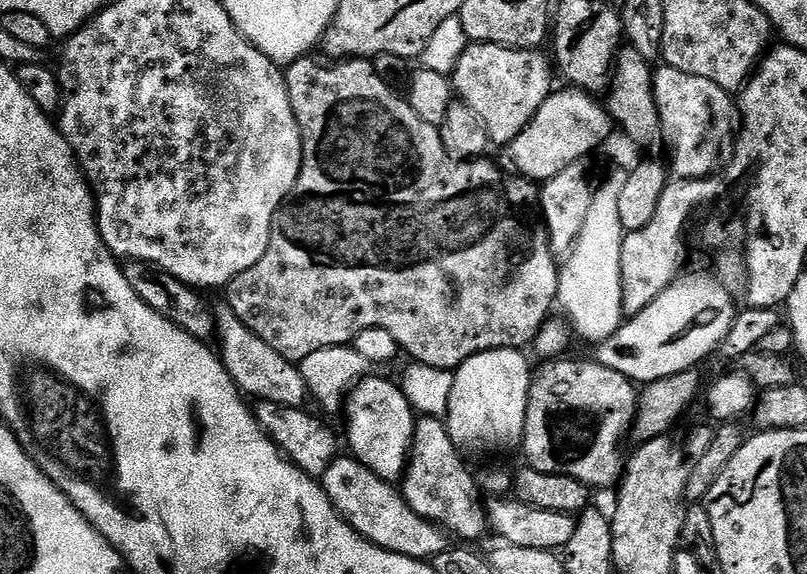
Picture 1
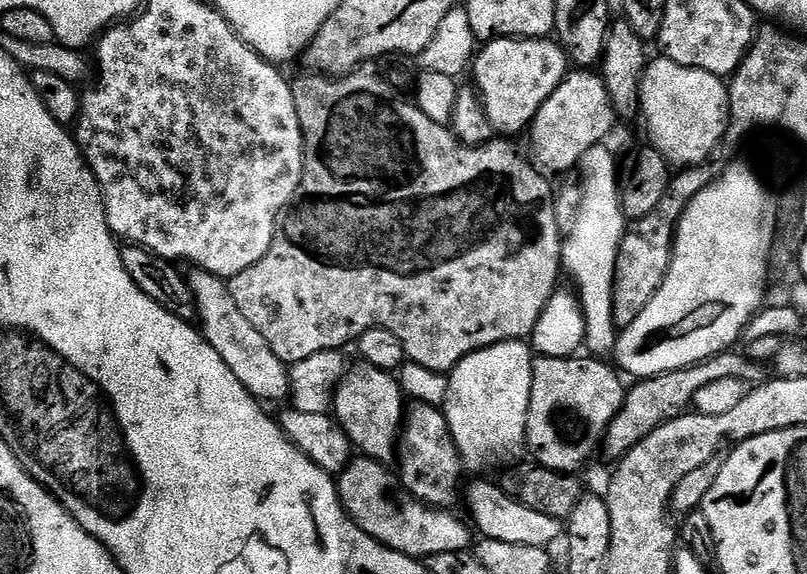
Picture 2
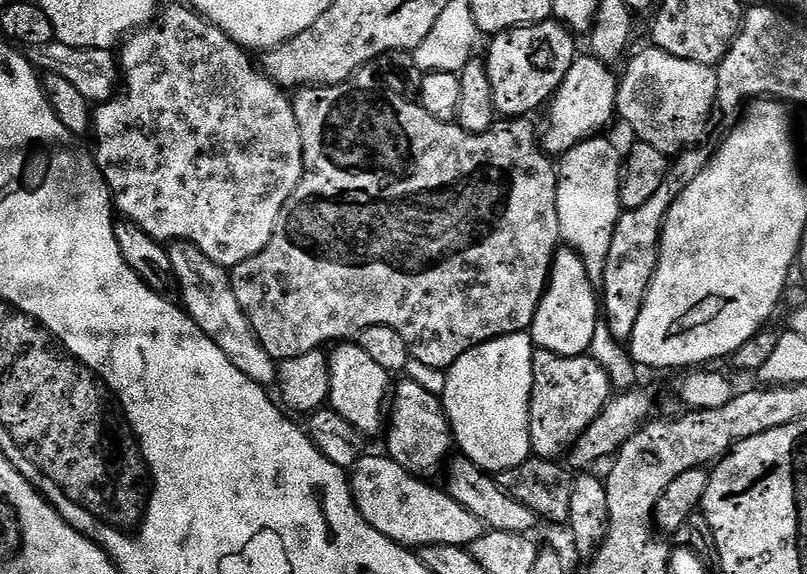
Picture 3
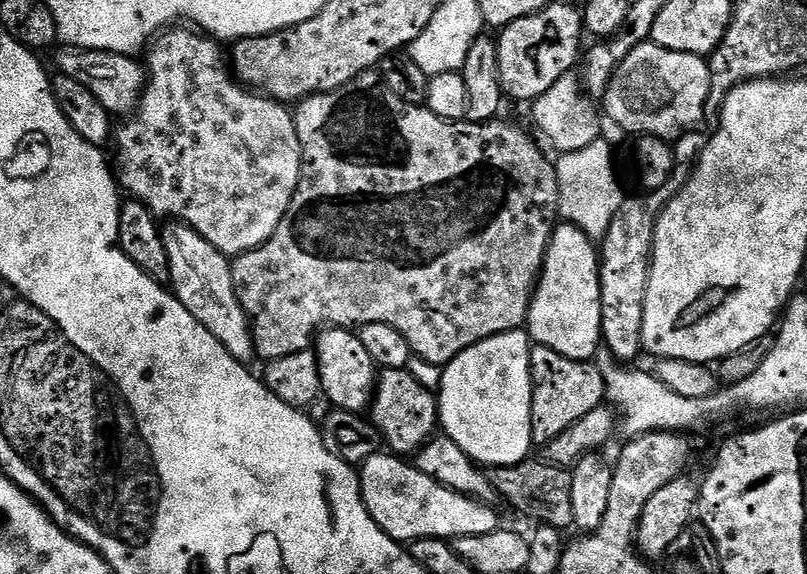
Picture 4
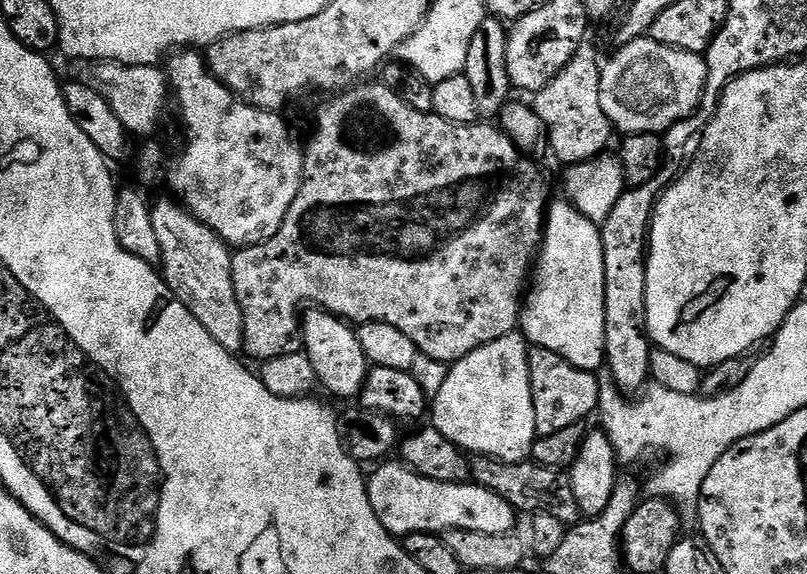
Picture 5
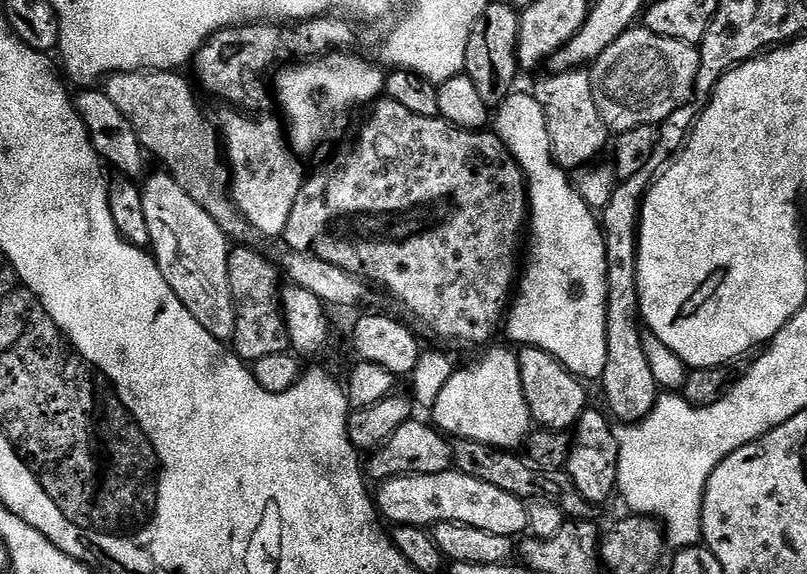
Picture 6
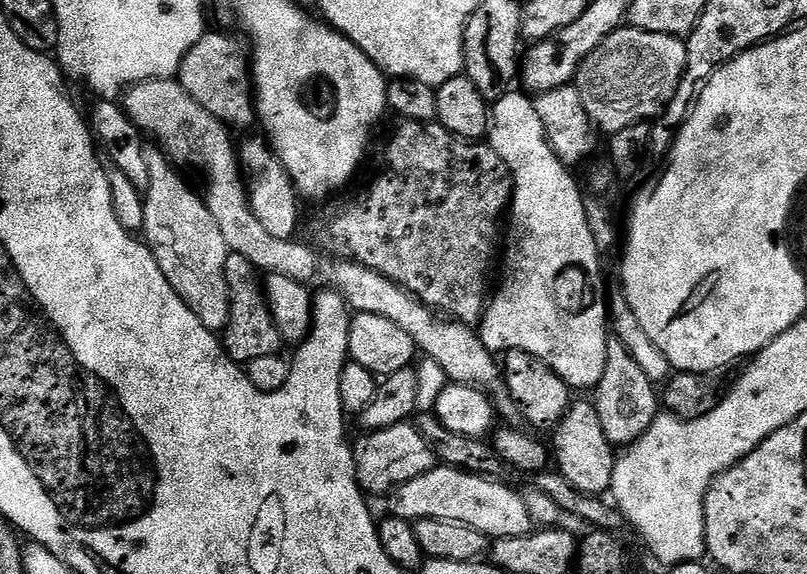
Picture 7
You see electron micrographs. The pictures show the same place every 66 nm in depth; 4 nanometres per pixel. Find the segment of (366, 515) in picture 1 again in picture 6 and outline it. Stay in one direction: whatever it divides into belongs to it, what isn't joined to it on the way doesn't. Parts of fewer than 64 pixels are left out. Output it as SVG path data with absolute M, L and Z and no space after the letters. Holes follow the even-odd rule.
M449 470L443 472L442 474L422 474L421 476L396 476L393 480L383 481L379 485L380 488L375 489L374 492L374 503L376 506L377 513L385 521L389 520L389 525L395 526L398 524L409 524L410 526L414 526L415 528L428 528L434 524L441 524L443 520L446 522L458 522L459 524L465 524L466 526L478 526L478 530L490 530L490 534L502 534L503 536L510 536L513 538L519 537L519 532L522 534L528 532L528 509L526 507L525 501L519 500L518 498L514 498L514 494L506 494L506 490L498 490L498 486L490 486L490 482L478 482L478 478L470 478L466 474L462 474L461 472L457 472L455 470Z

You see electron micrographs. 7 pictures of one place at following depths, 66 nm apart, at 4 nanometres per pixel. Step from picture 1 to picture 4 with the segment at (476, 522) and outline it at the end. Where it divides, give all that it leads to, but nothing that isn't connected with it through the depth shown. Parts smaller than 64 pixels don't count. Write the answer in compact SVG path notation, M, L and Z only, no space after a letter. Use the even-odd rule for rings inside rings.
M385 368L376 378L370 419L389 445L413 444L413 449L419 450L438 432L440 405L437 393L422 386L407 368Z

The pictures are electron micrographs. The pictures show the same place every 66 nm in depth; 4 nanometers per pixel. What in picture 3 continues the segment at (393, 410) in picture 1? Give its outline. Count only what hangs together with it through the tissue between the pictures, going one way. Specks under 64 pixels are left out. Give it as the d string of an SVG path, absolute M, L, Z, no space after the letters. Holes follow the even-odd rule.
M340 342L331 349L328 358L330 370L330 390L328 391L328 404L350 426L354 426L364 437L372 438L385 431L386 405L390 400L390 373L382 370L366 350L362 350L359 342Z

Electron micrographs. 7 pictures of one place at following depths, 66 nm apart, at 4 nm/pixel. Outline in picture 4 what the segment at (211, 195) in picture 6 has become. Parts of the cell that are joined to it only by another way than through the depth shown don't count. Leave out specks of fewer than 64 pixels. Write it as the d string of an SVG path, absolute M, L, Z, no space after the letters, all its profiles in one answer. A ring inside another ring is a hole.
M67 46L61 47L59 50L61 52L56 56L56 64L60 67L57 68L59 75L74 78L74 82L78 82L78 86L86 86L86 90L90 90L90 94L94 94L94 98L98 98L98 102L102 102L102 106L106 106L106 110L113 117L127 118L140 107L140 98L146 83L146 68L143 63L135 64L137 61L131 56L102 50L86 50Z

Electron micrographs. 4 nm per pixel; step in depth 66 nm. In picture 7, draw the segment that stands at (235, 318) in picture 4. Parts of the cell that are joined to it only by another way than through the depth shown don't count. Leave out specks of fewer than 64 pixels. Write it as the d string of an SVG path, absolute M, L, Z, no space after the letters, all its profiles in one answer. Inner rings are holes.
M148 146L144 149L143 171L148 172L148 192L143 193L144 197L144 230L143 239L152 252L152 256L158 262L166 282L194 310L198 322L206 326L211 332L223 333L228 321L228 287L226 286L226 258L228 257L228 247L222 234L218 230L214 217L204 204L204 197L199 191L196 192L179 176L171 160L160 151L159 147Z

